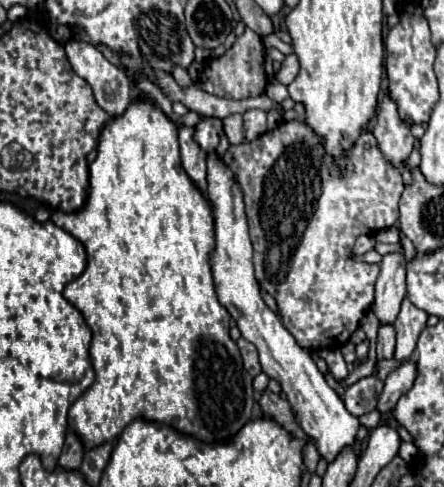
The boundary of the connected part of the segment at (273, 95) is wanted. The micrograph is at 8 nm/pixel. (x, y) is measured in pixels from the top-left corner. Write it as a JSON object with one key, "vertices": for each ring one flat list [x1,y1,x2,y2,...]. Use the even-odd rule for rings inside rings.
{"vertices":[[272,79,266,87,266,95,270,95,270,99,274,99,276,103,282,103,288,97,288,89,282,83,278,83,276,79]]}

